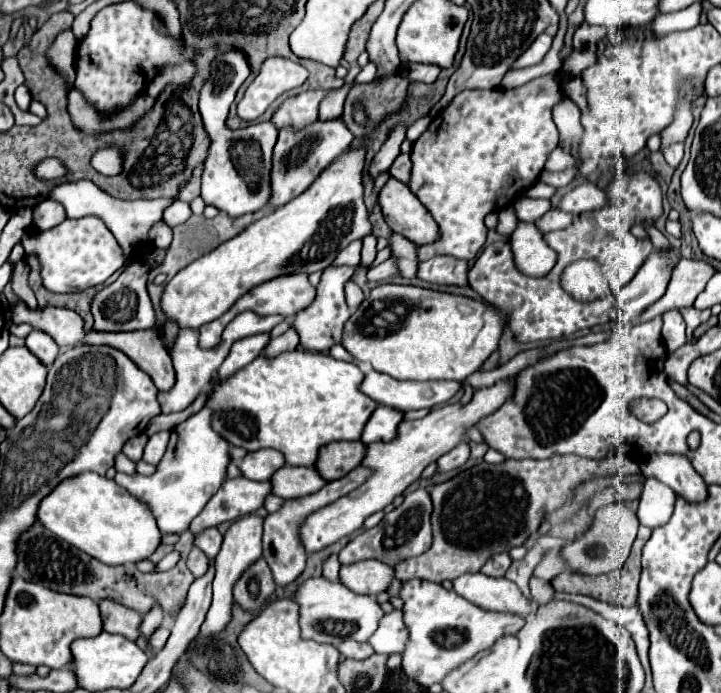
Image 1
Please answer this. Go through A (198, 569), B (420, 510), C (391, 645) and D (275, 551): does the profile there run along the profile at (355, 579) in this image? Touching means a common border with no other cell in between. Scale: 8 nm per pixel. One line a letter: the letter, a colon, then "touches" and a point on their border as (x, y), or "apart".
A: apart
B: touches (369, 559)
C: apart
D: apart

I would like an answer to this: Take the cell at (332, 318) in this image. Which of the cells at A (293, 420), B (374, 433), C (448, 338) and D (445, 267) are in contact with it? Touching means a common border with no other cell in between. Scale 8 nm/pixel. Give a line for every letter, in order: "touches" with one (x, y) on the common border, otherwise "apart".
A: touches (312, 351)
B: apart
C: touches (344, 326)
D: apart

